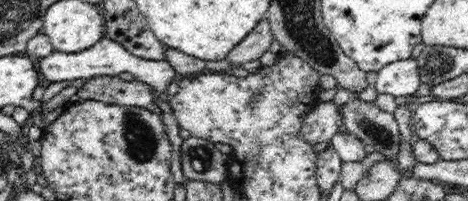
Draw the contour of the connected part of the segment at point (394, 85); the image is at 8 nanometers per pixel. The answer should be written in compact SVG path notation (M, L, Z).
M404 58L385 65L378 72L374 87L379 95L414 96L420 89L420 70L416 58Z

